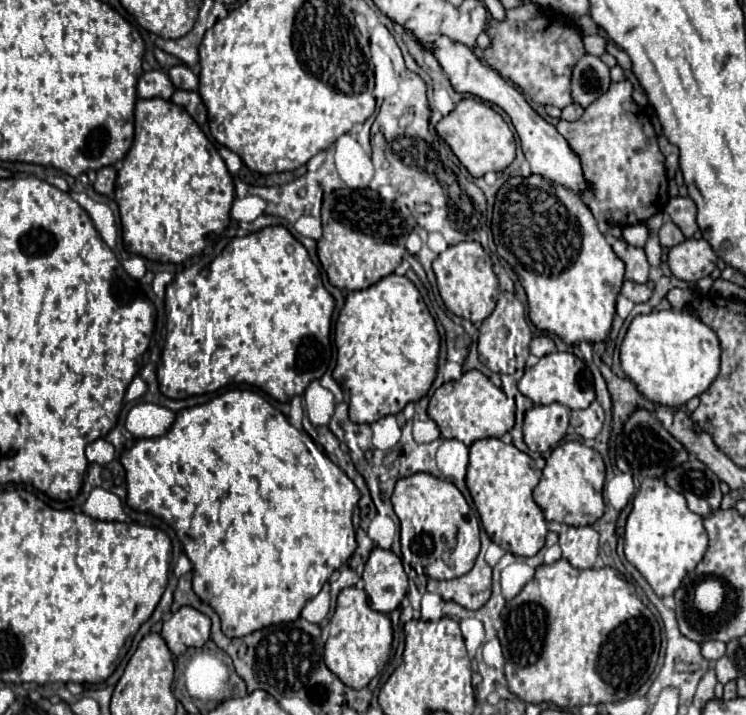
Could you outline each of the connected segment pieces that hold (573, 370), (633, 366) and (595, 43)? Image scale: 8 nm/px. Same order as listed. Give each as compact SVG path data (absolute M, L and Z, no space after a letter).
M548 353L544 355L534 367L526 369L524 377L518 383L518 389L522 395L530 397L536 405L550 405L550 403L562 403L570 409L586 409L594 401L594 379L590 369L582 359L578 359L574 353Z
M652 311L648 315L636 315L628 327L628 333L620 347L620 363L626 377L638 387L638 391L652 403L664 407L682 407L692 397L704 393L716 379L720 369L720 341L716 333L690 313L676 311Z
M584 35L584 49L592 55L602 55L606 51L606 39L602 35Z

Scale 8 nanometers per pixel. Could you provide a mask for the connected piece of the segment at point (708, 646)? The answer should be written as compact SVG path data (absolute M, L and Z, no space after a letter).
M706 641L702 643L702 657L708 661L716 661L726 653L726 643L722 641Z

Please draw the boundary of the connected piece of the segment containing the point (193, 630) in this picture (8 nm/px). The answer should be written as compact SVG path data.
M180 607L170 621L164 621L162 637L178 657L190 647L202 647L210 637L210 619L194 607Z

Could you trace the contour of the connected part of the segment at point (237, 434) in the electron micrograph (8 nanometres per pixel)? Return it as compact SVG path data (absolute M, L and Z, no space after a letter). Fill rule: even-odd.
M230 389L230 391L214 397L212 401L208 401L204 405L182 409L176 415L176 421L174 421L174 425L170 427L170 431L166 435L138 439L134 443L134 447L120 457L126 473L126 485L128 485L126 503L136 511L148 511L156 517L162 517L164 521L168 521L176 527L178 539L182 541L184 551L186 551L188 559L192 561L194 593L220 615L222 631L228 637L244 637L244 635L248 635L256 629L262 629L266 625L296 621L300 617L300 611L306 605L306 601L310 601L312 597L316 597L320 593L322 585L330 579L330 575L342 563L346 563L350 559L350 555L354 553L354 549L356 549L356 535L354 535L354 527L352 527L352 511L354 511L354 507L360 499L360 491L346 477L346 473L342 473L342 469L338 469L338 465L334 465L330 461L326 453L313 439L305 431L301 431L302 434L300 435L300 431L296 427L292 427L288 423L288 419L280 411L276 411L256 391Z

